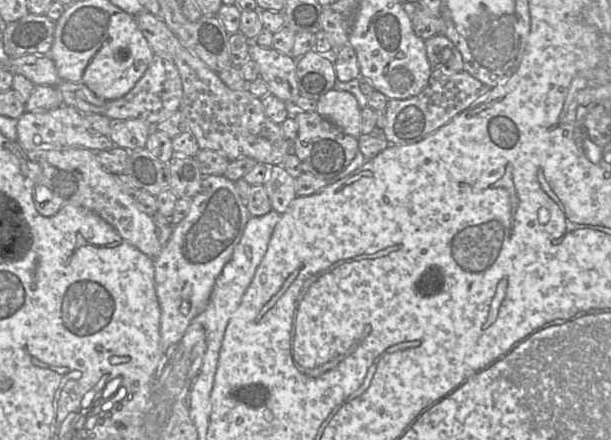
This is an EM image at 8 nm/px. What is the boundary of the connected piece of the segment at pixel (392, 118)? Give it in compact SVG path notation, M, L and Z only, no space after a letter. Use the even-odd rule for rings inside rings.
M432 68L429 82L420 94L408 99L388 100L386 125L384 127L386 138L389 144L407 145L417 143L447 124L477 99L489 94L492 89L465 70L448 72Z

